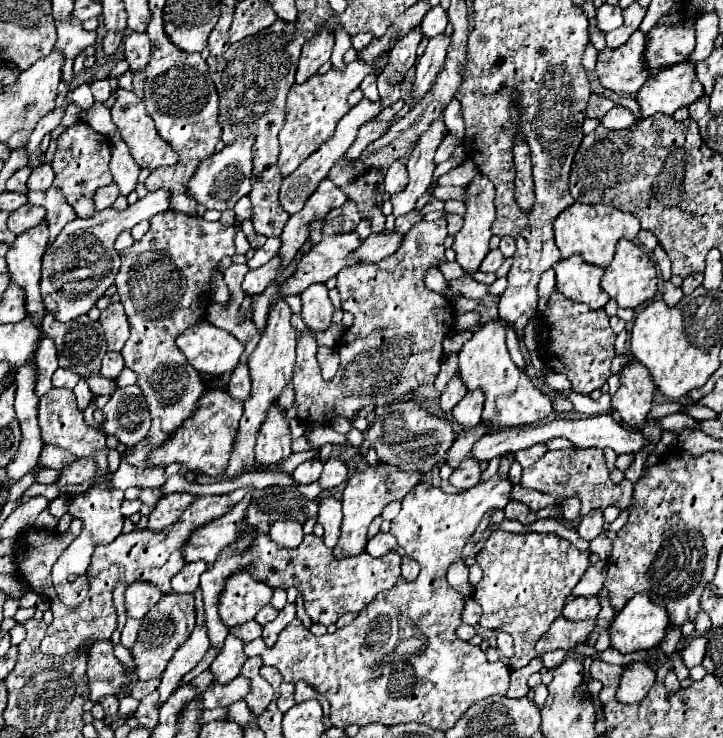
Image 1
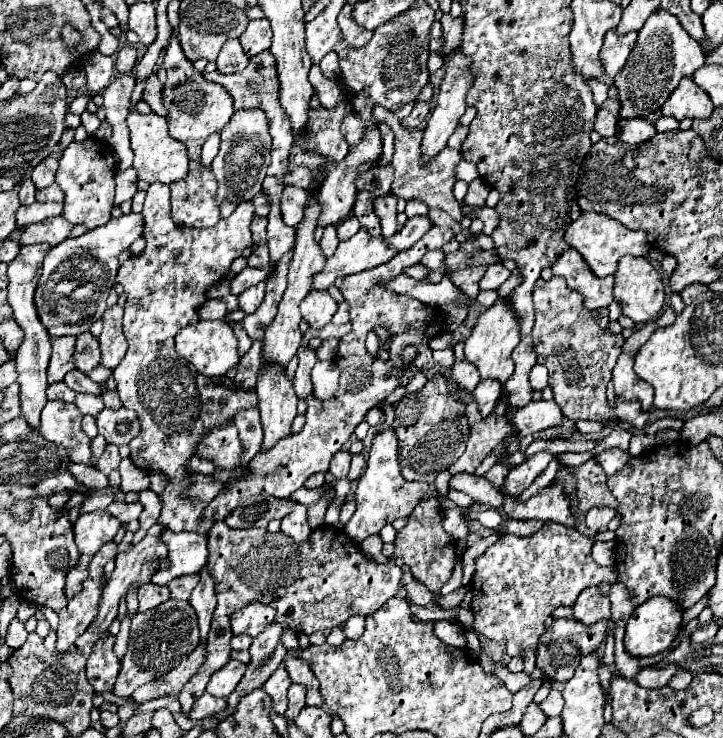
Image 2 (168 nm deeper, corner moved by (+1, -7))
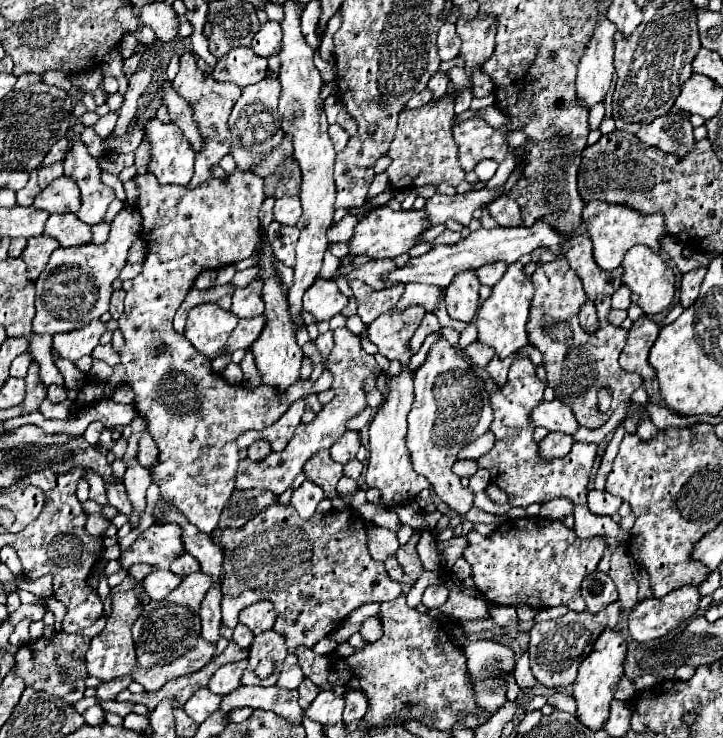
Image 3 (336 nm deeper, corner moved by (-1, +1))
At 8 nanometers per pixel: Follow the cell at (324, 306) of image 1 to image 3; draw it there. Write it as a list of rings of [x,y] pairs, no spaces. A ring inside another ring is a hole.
[[[315,279],[315,283],[303,295],[303,309],[309,311],[315,321],[329,321],[347,305],[347,297],[337,289],[335,281]]]

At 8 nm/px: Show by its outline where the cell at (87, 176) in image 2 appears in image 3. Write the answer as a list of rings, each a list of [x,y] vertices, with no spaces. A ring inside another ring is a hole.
[[[75,141],[63,159],[65,173],[75,179],[81,191],[81,207],[75,213],[87,225],[101,223],[109,203],[115,199],[115,191],[101,181],[101,161],[87,151],[83,141]]]

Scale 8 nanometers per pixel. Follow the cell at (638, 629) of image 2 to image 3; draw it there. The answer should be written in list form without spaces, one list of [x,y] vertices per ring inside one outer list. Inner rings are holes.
[[[683,585],[661,599],[643,599],[629,615],[629,633],[639,643],[659,639],[693,617],[697,609],[699,591],[693,585]]]

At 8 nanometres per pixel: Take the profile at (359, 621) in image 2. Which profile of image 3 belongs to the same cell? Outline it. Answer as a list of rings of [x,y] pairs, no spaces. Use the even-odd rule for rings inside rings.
[[[369,617],[361,623],[361,629],[359,633],[363,635],[365,641],[377,641],[377,637],[381,637],[381,625],[379,625],[379,619],[377,617]]]

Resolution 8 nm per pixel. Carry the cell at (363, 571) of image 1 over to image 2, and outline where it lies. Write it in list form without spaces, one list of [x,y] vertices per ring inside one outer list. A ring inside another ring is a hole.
[[[217,521],[207,535],[211,575],[215,579],[217,609],[213,613],[211,631],[207,637],[207,661],[191,677],[191,681],[179,693],[181,709],[187,715],[193,703],[205,693],[207,681],[215,671],[229,663],[229,641],[233,637],[229,619],[235,611],[249,603],[265,603],[277,609],[275,623],[283,629],[291,629],[297,635],[311,635],[315,631],[325,631],[341,625],[353,615],[373,615],[383,603],[397,595],[401,583],[401,569],[395,561],[387,565],[377,565],[361,555],[357,543],[345,535],[343,529],[329,525],[317,527],[303,543],[293,543],[281,531],[269,533],[267,529],[229,529],[223,521]],[[285,549],[297,549],[285,553]],[[273,581],[279,585],[271,587]]]

